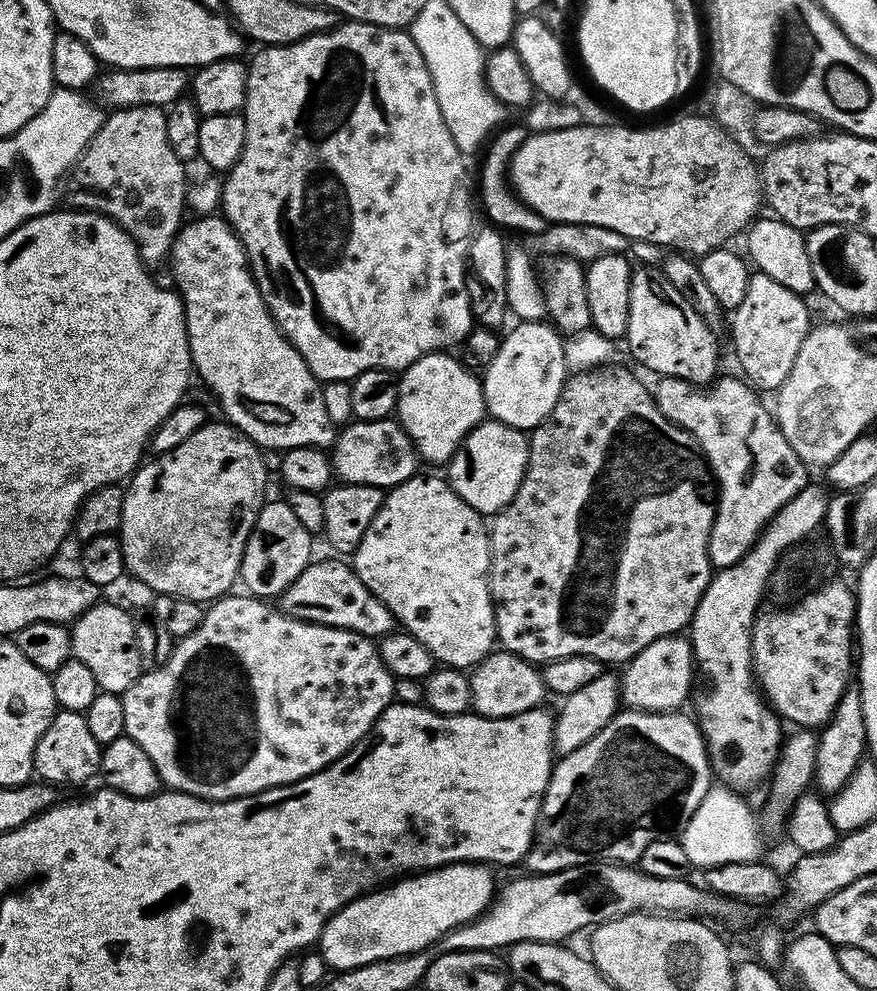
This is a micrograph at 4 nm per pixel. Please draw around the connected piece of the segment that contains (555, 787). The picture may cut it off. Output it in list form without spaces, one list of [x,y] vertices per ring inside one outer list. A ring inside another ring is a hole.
[[[680,710],[617,711],[616,717],[606,722],[594,738],[578,746],[578,750],[564,752],[561,760],[559,757],[555,761],[548,788],[540,802],[536,838],[526,857],[529,873],[565,872],[568,868],[580,870],[583,864],[595,865],[600,861],[632,866],[650,842],[671,837],[672,828],[683,829],[708,789],[713,787],[714,773],[699,724],[691,715],[683,716],[682,713]]]

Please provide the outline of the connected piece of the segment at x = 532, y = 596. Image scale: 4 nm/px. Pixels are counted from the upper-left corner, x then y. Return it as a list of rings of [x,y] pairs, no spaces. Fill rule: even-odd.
[[[612,367],[580,370],[565,379],[564,389],[554,410],[550,410],[548,417],[537,428],[531,429],[528,465],[518,486],[518,494],[514,494],[509,504],[490,520],[488,585],[496,619],[496,639],[503,651],[512,652],[537,666],[567,656],[589,656],[603,660],[608,666],[612,666],[616,656],[621,662],[634,659],[638,653],[646,650],[646,646],[650,646],[650,642],[683,633],[691,625],[698,602],[714,575],[708,543],[716,517],[718,488],[708,461],[693,436],[670,422],[670,418],[658,410],[656,397],[649,385],[647,388],[628,368]]]

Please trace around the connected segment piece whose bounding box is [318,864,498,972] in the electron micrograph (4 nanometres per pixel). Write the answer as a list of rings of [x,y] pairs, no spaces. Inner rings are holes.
[[[447,864],[441,868],[429,868],[426,872],[409,874],[387,886],[365,892],[345,908],[339,908],[325,922],[320,932],[318,951],[324,955],[329,969],[349,972],[370,962],[431,949],[450,930],[475,920],[487,910],[498,892],[498,883],[491,871],[493,869],[486,864]]]

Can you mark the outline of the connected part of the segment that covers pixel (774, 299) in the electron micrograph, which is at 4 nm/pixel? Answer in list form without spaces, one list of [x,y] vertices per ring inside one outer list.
[[[756,270],[750,278],[750,287],[742,306],[731,313],[732,348],[740,363],[743,379],[761,393],[775,393],[790,378],[794,358],[806,338],[810,327],[805,297],[798,292],[786,290],[782,282],[774,282],[766,273]]]

